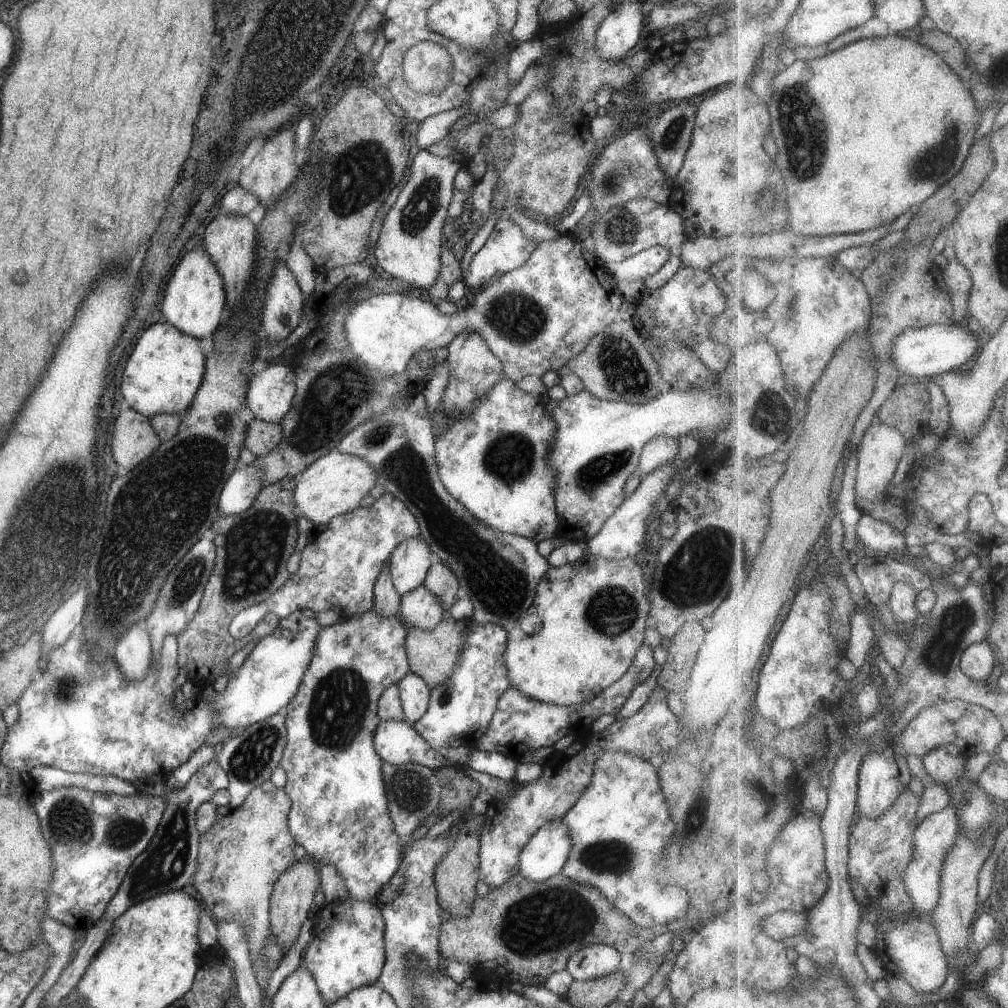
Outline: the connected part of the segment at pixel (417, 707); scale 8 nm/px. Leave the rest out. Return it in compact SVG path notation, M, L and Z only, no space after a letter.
M412 672L406 674L397 683L397 686L405 721L413 725L426 713L431 689L420 676Z

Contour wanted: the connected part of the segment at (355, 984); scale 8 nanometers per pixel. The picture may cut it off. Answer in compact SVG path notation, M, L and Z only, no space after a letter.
M349 897L345 902L322 904L311 920L314 926L302 964L314 976L324 1002L334 1004L354 989L374 985L386 961L385 923L380 908L374 902Z

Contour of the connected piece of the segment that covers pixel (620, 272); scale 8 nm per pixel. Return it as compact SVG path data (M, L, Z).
M652 246L622 263L606 264L616 282L618 280L642 280L656 274L670 260L673 252L664 246Z

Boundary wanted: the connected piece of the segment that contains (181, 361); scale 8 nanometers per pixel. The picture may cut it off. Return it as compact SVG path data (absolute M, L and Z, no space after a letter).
M168 322L150 326L136 340L128 362L124 364L122 394L130 408L146 418L162 414L183 414L190 408L205 372L206 358L200 349L200 339L180 332Z

